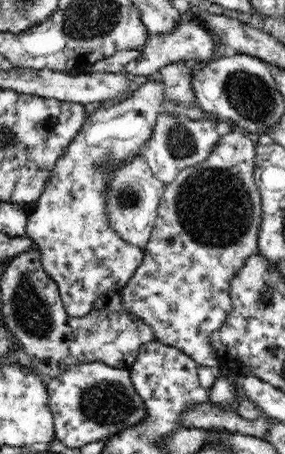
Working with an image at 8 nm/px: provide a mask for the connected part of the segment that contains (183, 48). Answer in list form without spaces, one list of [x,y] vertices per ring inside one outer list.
[[[181,17],[179,24],[173,29],[173,32],[165,34],[149,34],[147,44],[142,50],[142,55],[130,63],[124,65],[124,71],[130,75],[146,76],[150,77],[154,73],[157,73],[159,69],[167,66],[176,61],[194,59],[198,62],[208,62],[214,55],[214,47],[218,44],[218,41],[214,39],[214,36],[204,28],[200,26],[198,20],[192,20],[192,18]]]

